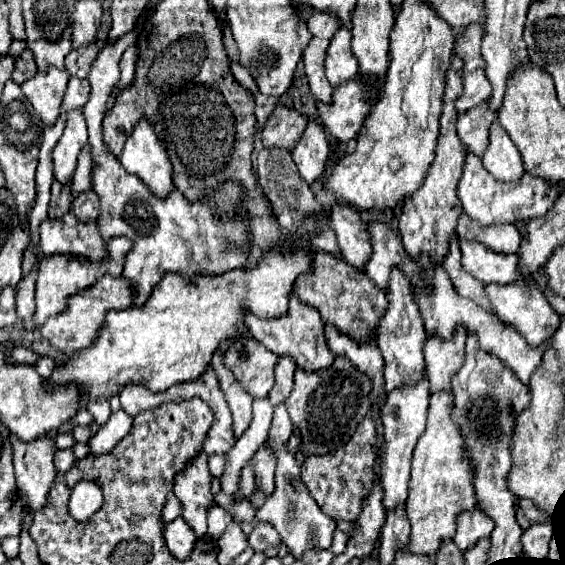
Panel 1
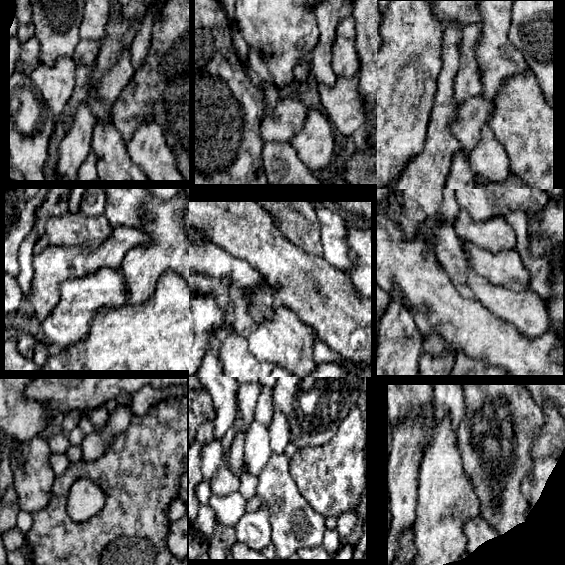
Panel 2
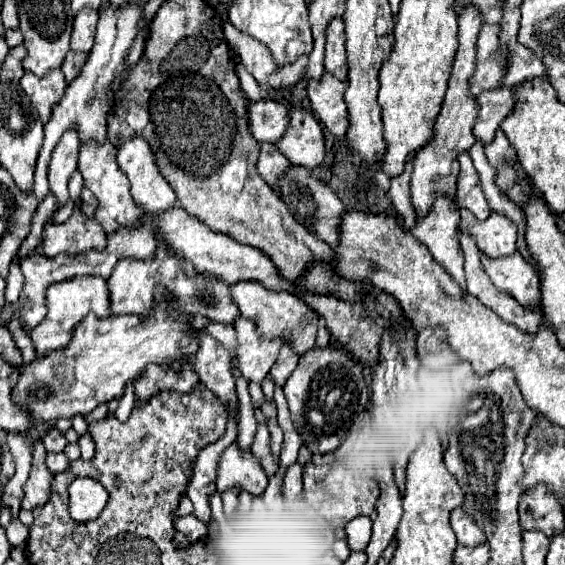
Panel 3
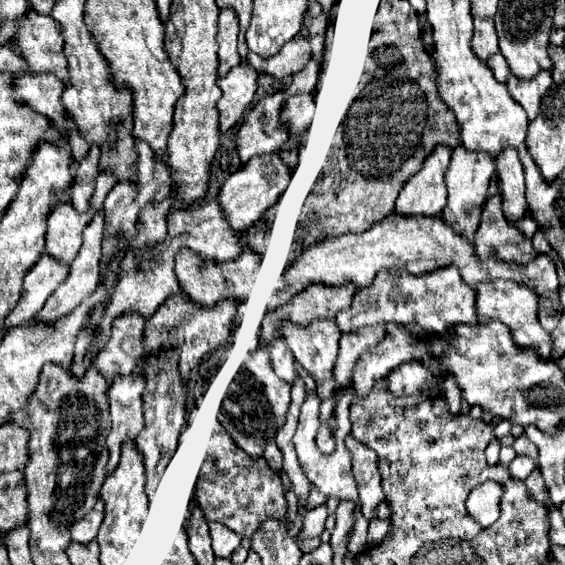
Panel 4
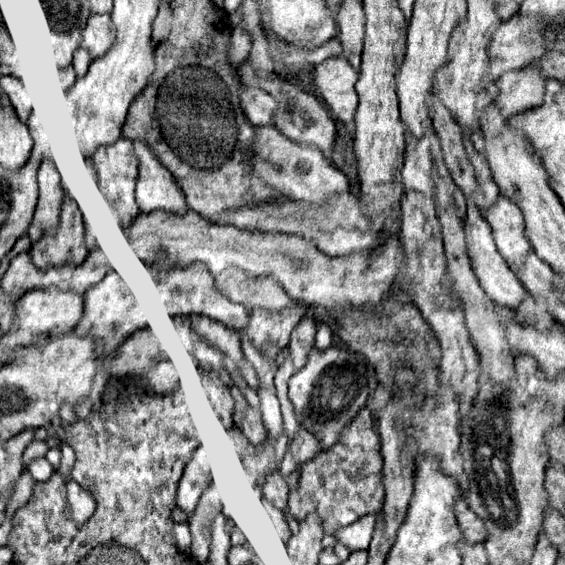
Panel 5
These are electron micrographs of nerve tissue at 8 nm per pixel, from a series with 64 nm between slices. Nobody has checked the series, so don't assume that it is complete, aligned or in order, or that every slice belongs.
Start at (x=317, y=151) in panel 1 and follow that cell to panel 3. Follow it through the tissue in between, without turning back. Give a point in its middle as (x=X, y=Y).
(x=304, y=143)

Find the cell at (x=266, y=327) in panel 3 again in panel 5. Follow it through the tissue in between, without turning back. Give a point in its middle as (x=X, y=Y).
(x=253, y=292)

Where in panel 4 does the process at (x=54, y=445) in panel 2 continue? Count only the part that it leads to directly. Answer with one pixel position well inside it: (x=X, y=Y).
(x=523, y=448)

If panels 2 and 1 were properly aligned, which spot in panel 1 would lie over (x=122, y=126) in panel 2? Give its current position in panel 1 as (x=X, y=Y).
(x=112, y=135)

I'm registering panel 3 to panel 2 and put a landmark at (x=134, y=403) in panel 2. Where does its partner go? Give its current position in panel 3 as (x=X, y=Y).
(x=135, y=401)

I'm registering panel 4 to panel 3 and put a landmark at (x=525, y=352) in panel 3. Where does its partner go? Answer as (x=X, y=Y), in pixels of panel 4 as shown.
(x=34, y=350)

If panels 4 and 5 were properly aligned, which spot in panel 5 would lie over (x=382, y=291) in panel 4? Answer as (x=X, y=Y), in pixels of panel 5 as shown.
(x=200, y=284)

